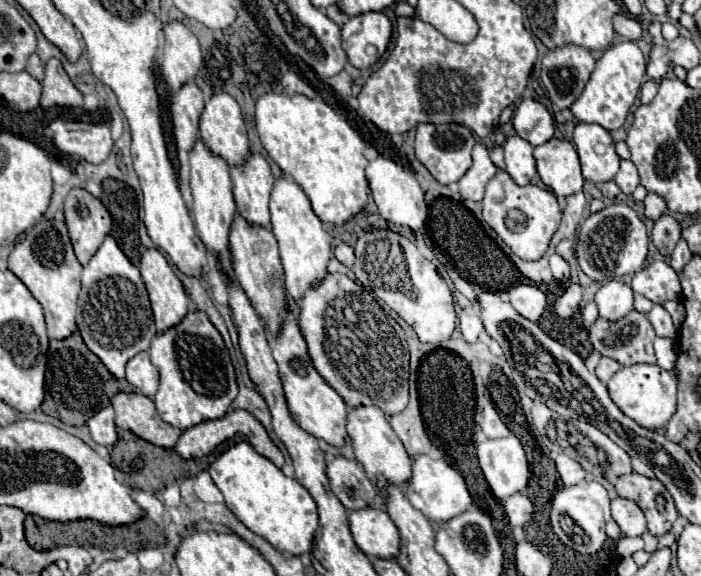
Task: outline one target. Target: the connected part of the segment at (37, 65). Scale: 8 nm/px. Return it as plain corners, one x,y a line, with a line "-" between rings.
33,53
33,55
29,57
29,61
27,61
27,71
29,71
33,77
37,77
39,81
43,79
43,63
41,63
41,59
39,59
37,53

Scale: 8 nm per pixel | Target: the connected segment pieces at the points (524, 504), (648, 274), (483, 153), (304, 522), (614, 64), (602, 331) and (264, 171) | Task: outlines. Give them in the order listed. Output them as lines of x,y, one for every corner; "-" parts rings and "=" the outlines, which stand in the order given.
521,493
511,495
503,505
505,505
505,513
509,517
511,527
523,527
531,519
531,515
535,511
535,507
529,501
529,497
525,497
=
653,261
635,273
631,287
635,293
643,293
653,303
665,303
681,297
679,275
663,261
=
477,141
475,147
473,147
473,165
459,179
459,191
461,191
461,195
467,197
467,199
473,199
473,201
483,199
485,185
489,183
491,177
495,177
497,171
499,171
499,167
491,161
487,145
483,141
=
247,441
235,443
223,451
209,465
209,475
223,493
229,511
253,533
265,537
281,553
301,555
311,551
315,529
319,525
313,497
297,479
285,477
279,467
259,455
=
619,41
609,45
601,59
597,61
583,93
579,95
579,99
571,105
571,113
585,123
597,123
601,127
605,127
607,131
619,129
623,127
631,105
637,99
641,81
645,77
645,57
641,53
641,49
633,43
633,41
=
643,313
641,321
633,323
615,323
599,317
587,333
595,351
619,361
621,365
655,363
655,331
=
249,155
245,165
231,167
233,193
239,215
257,227
271,229
269,197
273,191
273,175
265,157

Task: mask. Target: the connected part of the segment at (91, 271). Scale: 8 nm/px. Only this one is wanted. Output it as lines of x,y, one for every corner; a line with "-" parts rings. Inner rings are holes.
111,235
105,237
103,245
83,269
81,295
77,305
77,327
85,345
115,377
125,377
125,363
137,353
147,351
157,331
139,269
125,257

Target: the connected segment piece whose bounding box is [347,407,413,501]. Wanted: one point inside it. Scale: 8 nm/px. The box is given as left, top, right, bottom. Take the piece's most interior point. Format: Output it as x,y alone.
377,448

